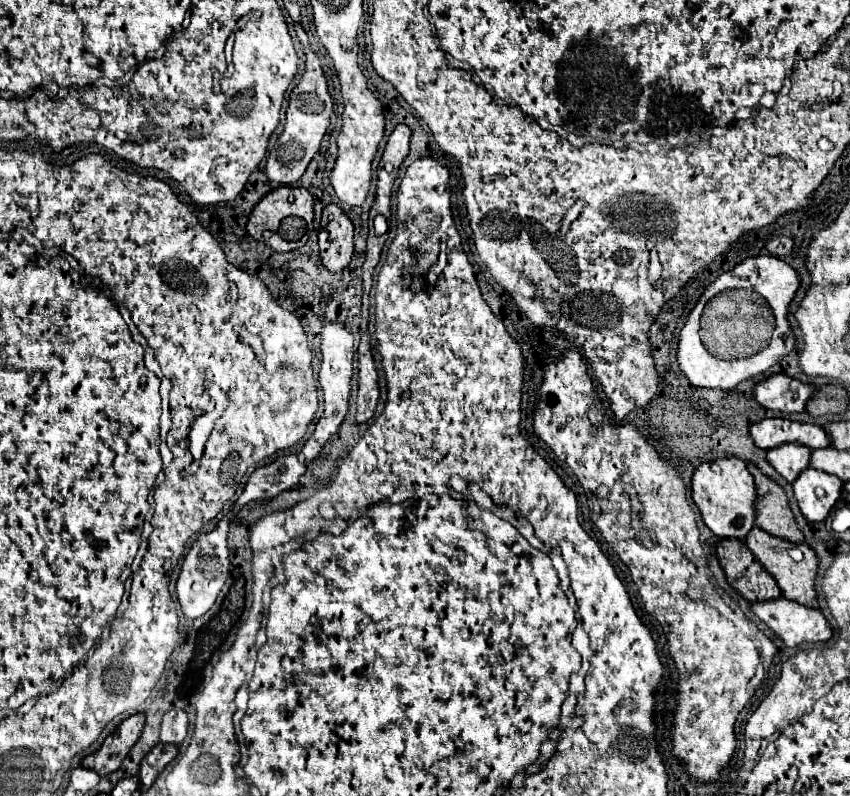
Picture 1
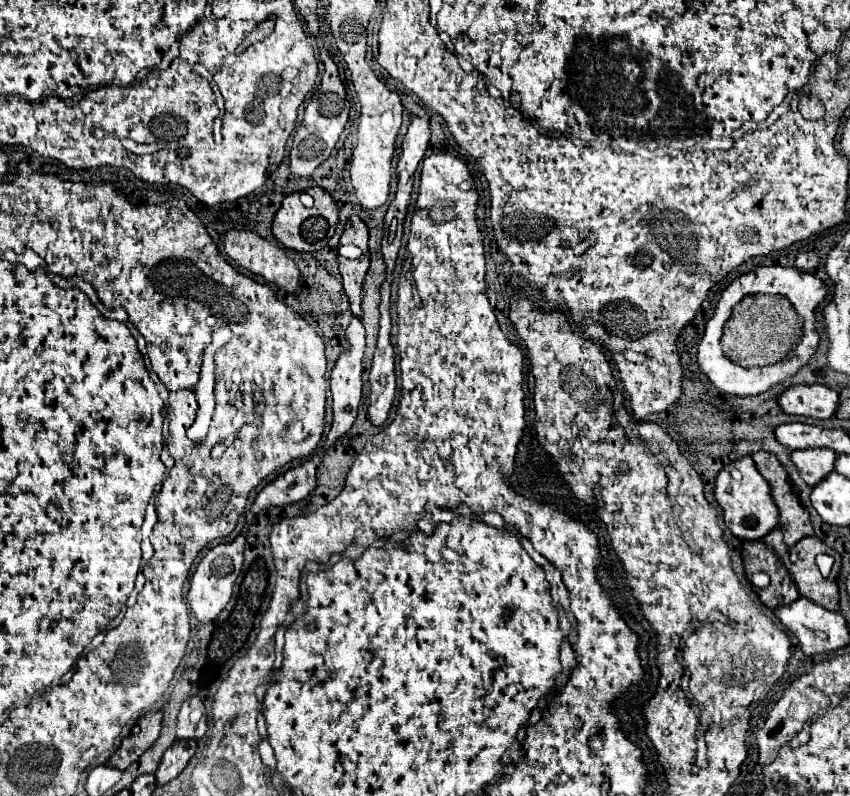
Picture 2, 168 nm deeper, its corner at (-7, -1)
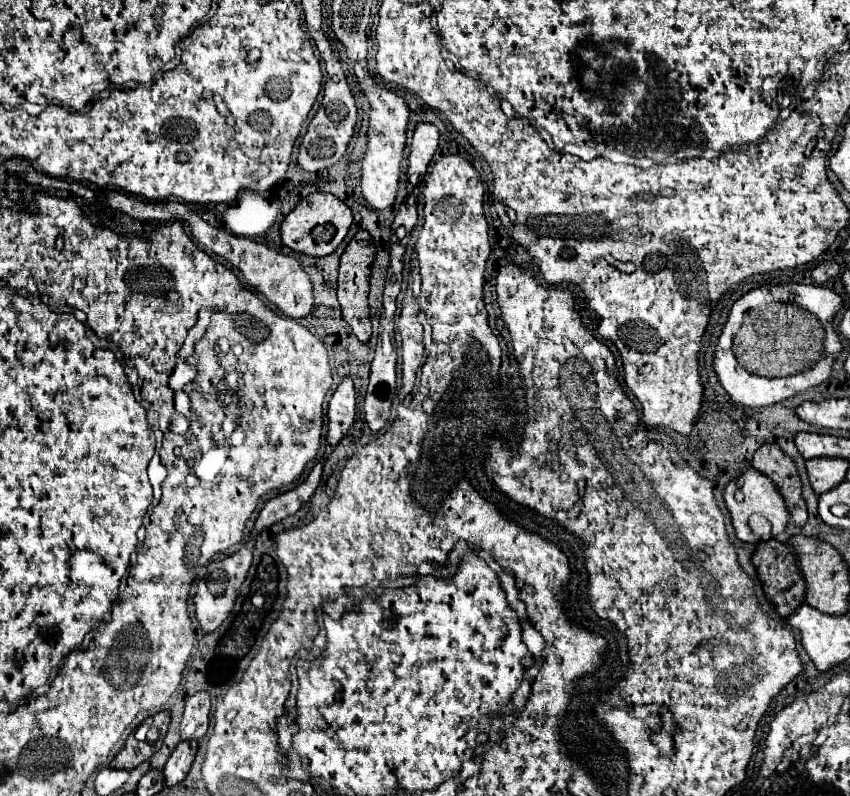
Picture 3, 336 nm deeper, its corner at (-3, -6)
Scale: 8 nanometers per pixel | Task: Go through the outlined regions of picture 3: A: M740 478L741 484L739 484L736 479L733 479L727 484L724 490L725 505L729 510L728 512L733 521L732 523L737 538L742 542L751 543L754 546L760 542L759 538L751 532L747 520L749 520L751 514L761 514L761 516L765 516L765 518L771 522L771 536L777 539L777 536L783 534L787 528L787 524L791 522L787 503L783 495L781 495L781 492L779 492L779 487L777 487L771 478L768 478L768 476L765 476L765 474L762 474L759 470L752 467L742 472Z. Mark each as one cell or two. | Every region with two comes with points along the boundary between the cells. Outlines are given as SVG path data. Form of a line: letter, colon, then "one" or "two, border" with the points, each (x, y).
A: one

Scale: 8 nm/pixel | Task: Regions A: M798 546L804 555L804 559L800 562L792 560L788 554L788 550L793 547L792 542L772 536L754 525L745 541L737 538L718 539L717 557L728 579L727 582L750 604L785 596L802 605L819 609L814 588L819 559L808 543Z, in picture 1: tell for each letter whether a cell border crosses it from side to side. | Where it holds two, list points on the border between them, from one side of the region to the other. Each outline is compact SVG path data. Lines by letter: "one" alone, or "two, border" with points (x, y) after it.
A: two, border (745, 541), (744, 543), (747, 548), (774, 578), (782, 595)

